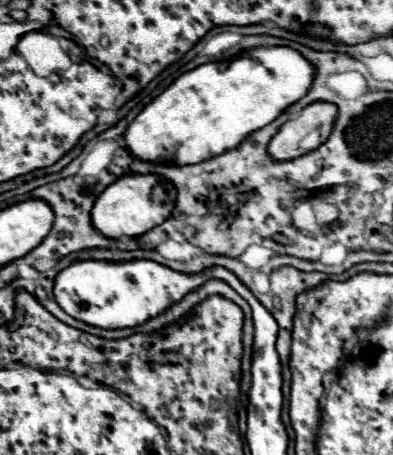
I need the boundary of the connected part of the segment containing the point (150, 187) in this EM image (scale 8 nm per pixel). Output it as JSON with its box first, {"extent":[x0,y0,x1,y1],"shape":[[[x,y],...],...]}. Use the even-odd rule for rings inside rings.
{"extent":[92,175,174,239],"shape":[[[126,175],[110,185],[94,203],[92,225],[106,239],[140,237],[146,231],[164,223],[174,209],[174,187],[156,175]]]}

